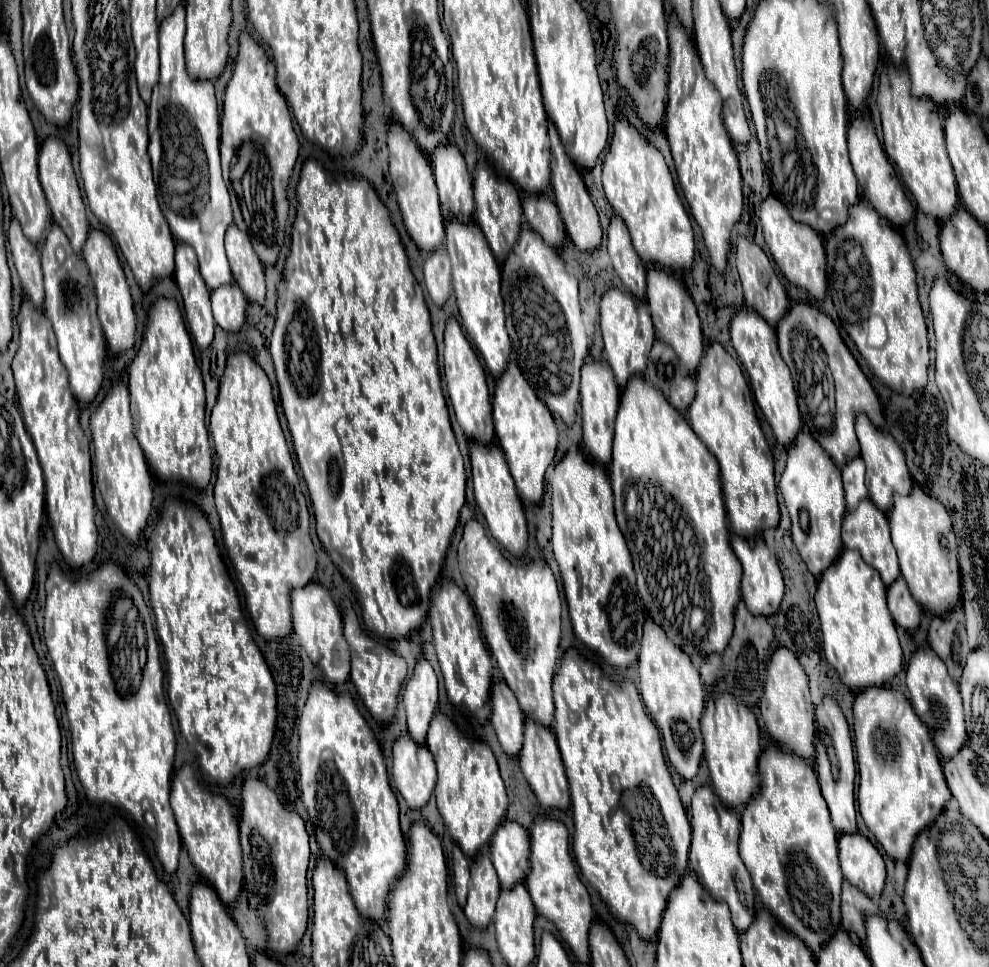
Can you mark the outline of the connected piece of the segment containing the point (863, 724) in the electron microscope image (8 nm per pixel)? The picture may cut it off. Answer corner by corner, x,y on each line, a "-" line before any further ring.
873,686
853,702
853,734
861,818
887,856
905,862
917,834
935,822
951,798
929,730
901,692

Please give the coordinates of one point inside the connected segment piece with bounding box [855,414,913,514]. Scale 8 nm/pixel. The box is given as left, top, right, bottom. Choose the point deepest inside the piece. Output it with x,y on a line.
887,474

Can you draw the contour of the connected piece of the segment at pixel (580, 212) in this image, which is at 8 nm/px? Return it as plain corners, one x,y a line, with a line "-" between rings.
549,122
549,142
551,142
551,172
553,172
553,194
555,194
555,204
559,206
561,218
565,222
567,234
571,238
571,242
575,244
577,250
581,252
589,252
595,250
601,244
601,224
599,224
599,216
597,210
589,198
589,192
583,184
583,178
579,176
577,168
573,166
573,162
569,160
569,156
563,150
563,144
559,140
559,134
555,130
555,126

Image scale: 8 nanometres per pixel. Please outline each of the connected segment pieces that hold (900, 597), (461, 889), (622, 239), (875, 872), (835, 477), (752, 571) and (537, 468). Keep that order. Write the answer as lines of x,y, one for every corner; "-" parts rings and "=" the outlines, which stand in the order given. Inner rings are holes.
897,578
887,588
887,606
889,606
889,612
891,612
893,620
895,620
895,624
905,628
907,632
913,632
919,626
921,608
913,600
913,596
909,594
909,588
907,588
903,578
=
453,846
453,886
457,894
457,902
463,908
463,902
467,900
467,890
469,890
469,858
459,850
459,846
=
613,216
607,228
607,250
623,286
635,298
645,298
645,266
635,254
629,232
619,216
=
843,834
839,842
843,878
869,898
879,898
885,884
885,862
879,850
861,834
=
801,432
795,440
795,444
787,450
787,466
781,474
779,488
785,498
785,506
793,522
793,542
797,546
799,556
807,564
809,572
819,578
821,572
835,562
841,554
841,520
845,516
845,497
841,478
841,471
831,458
825,454
825,450
811,438
811,434
-
799,510
807,510
809,514
809,532
803,532
799,528
=
733,534
731,546
743,566
741,598
743,598
743,602
747,602
747,610
751,610
751,614
763,614
763,616
775,614
779,610
779,604
783,598
783,576
781,576
775,554
769,552
763,538
755,538
755,542
747,542
745,538
739,538
=
515,362
507,366
505,374
497,382
493,394
493,422
495,436
509,464
519,498
529,504
541,504
545,492
545,470
557,450
557,426
551,418
551,412
547,406
543,406
543,402
539,402
537,394
531,390

